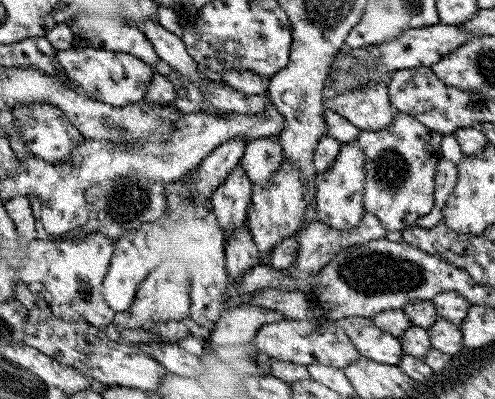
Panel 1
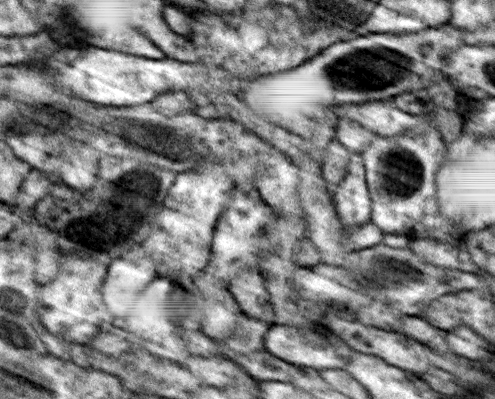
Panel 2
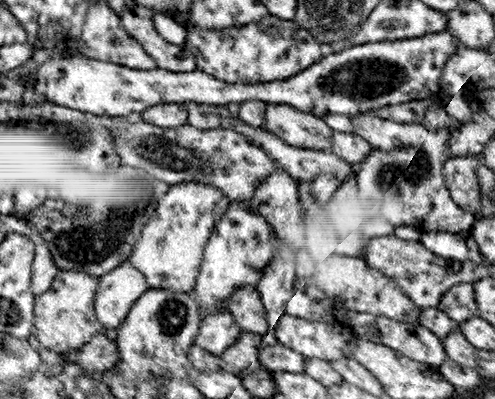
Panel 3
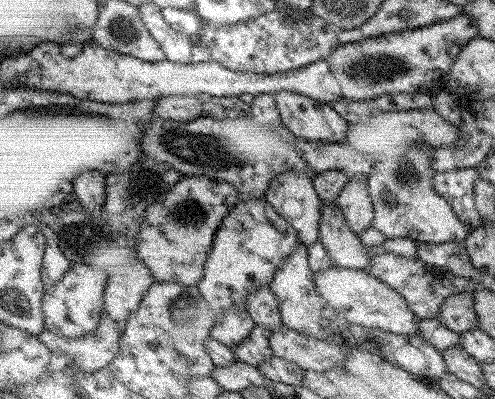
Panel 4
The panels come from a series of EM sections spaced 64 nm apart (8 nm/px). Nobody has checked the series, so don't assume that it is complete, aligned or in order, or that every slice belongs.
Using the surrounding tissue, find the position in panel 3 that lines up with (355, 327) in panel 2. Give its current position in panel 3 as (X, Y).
(363, 317)

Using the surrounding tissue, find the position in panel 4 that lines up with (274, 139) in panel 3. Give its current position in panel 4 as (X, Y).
(282, 129)

